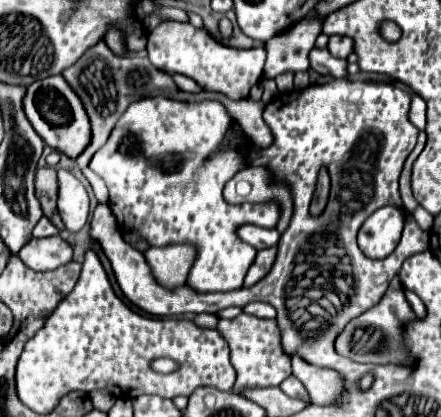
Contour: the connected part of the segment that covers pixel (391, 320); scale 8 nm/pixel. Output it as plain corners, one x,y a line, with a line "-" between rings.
398,276
390,282
390,288
386,292
386,296
370,310
366,310
362,316
354,318
342,332
342,336
338,336
336,340
336,352
356,360
356,362
368,362
368,364
398,364
398,366
410,366
414,364
414,358
410,356
410,352
404,346
402,340
402,328
408,322
414,322
416,314
410,308
406,294
404,294
404,286
400,284

